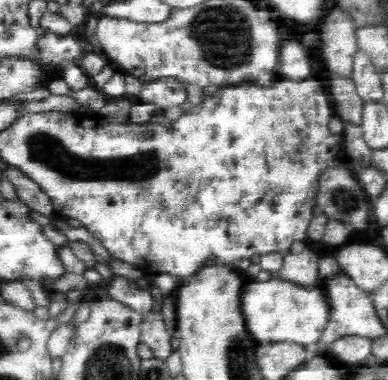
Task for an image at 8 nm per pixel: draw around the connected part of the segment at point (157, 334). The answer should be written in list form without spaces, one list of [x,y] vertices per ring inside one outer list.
[[[152,313],[150,317],[142,319],[140,335],[142,343],[152,350],[153,358],[167,364],[168,357],[174,350],[170,346],[171,335],[165,329],[161,313]]]

